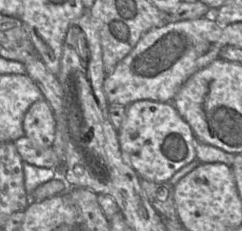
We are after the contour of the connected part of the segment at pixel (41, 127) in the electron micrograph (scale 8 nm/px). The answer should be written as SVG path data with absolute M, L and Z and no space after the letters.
M45 99L34 102L24 116L25 137L43 148L52 146L55 139L55 126L53 111Z

